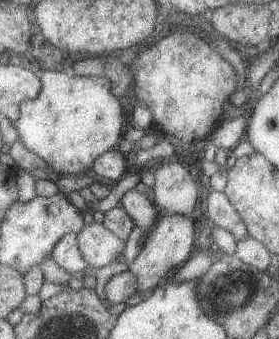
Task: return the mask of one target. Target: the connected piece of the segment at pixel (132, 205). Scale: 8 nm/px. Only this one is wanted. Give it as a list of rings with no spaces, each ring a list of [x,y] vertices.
[[[137,188],[129,189],[120,199],[119,205],[131,216],[134,225],[140,229],[153,229],[161,212],[155,205],[150,194]]]

